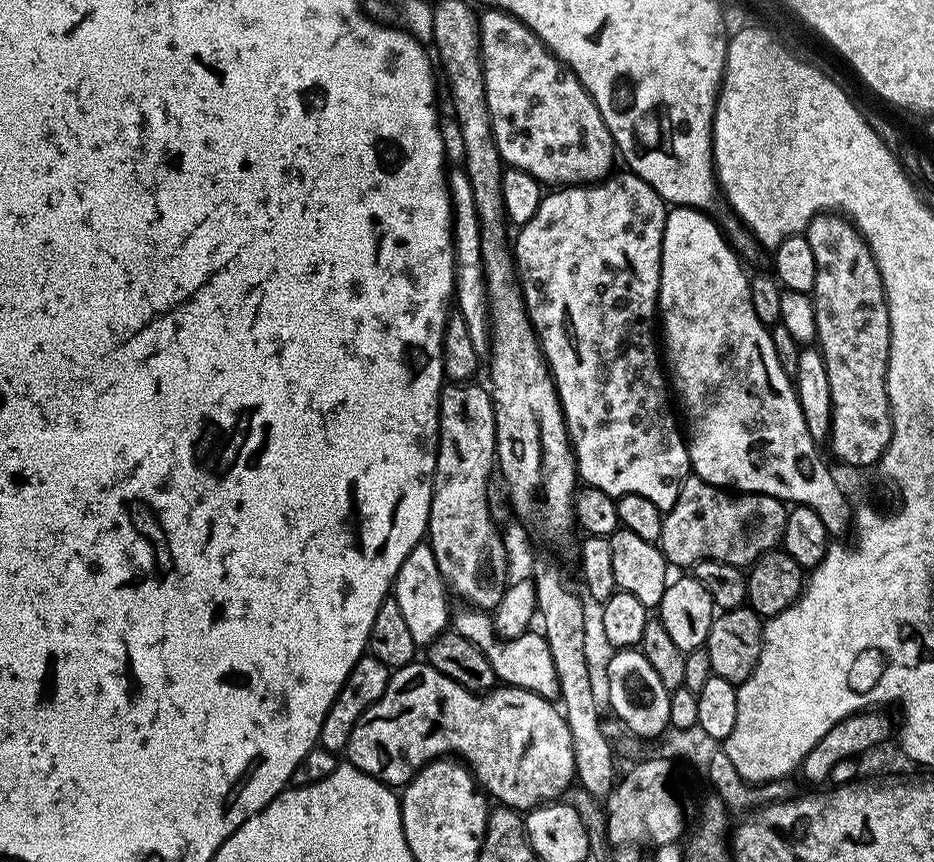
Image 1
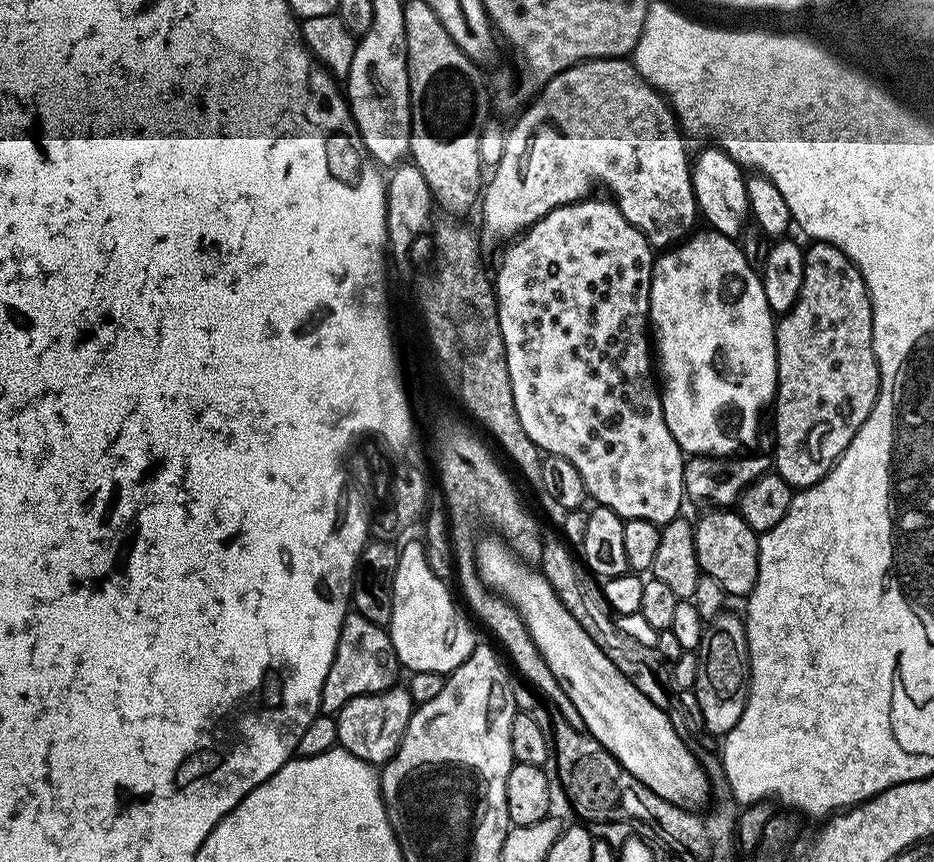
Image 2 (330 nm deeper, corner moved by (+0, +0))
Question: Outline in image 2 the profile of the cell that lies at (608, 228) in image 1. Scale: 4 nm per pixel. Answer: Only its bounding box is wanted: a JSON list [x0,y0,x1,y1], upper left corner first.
[494,198,686,526]

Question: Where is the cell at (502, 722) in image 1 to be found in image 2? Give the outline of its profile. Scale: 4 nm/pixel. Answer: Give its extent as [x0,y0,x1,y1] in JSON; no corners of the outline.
[335,686,413,766]

